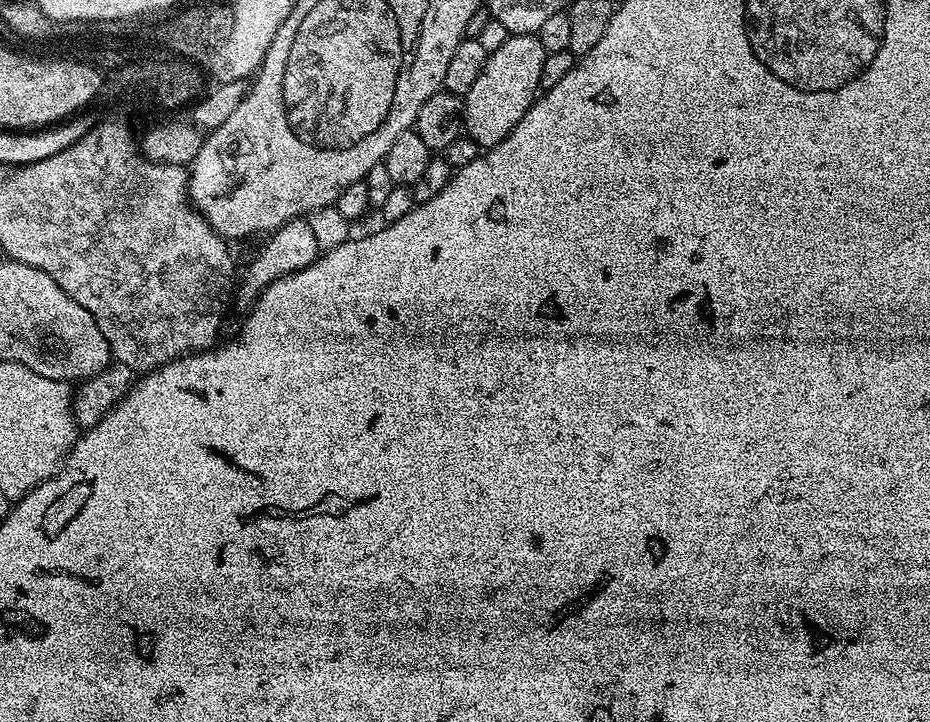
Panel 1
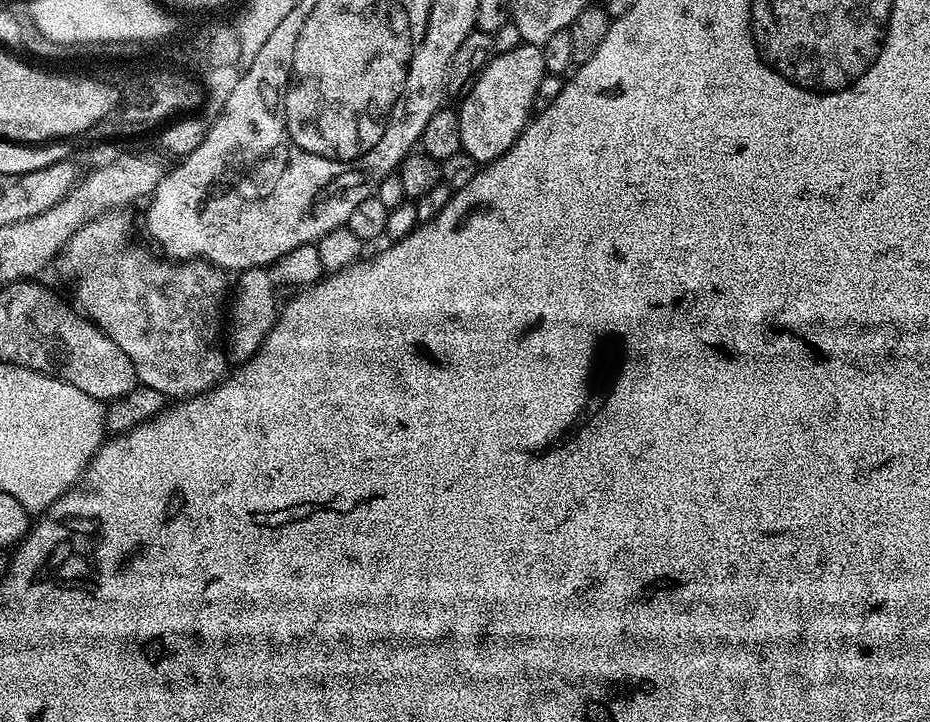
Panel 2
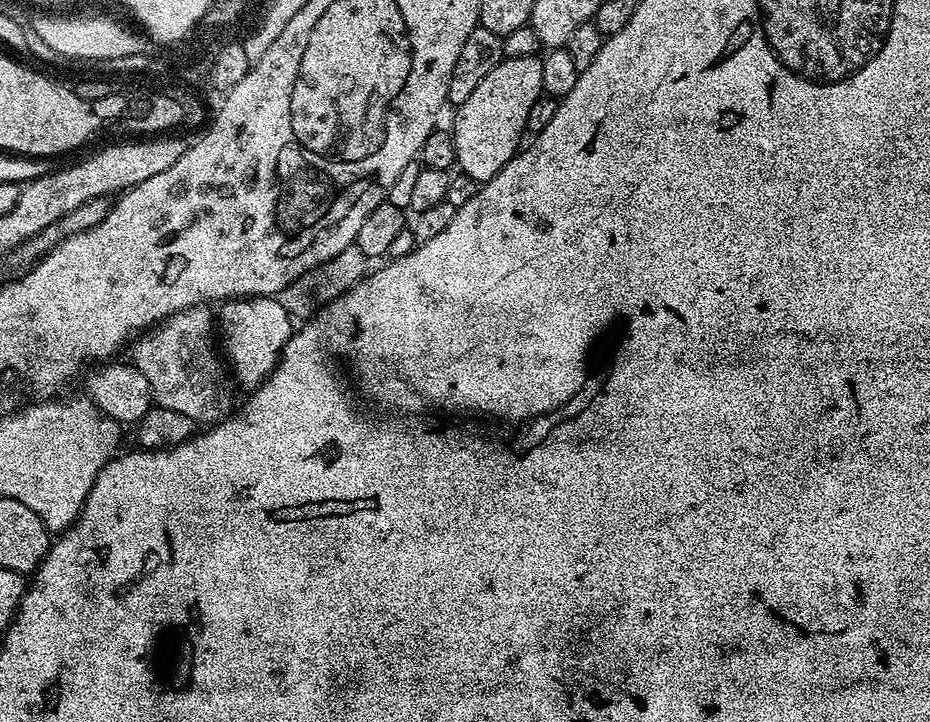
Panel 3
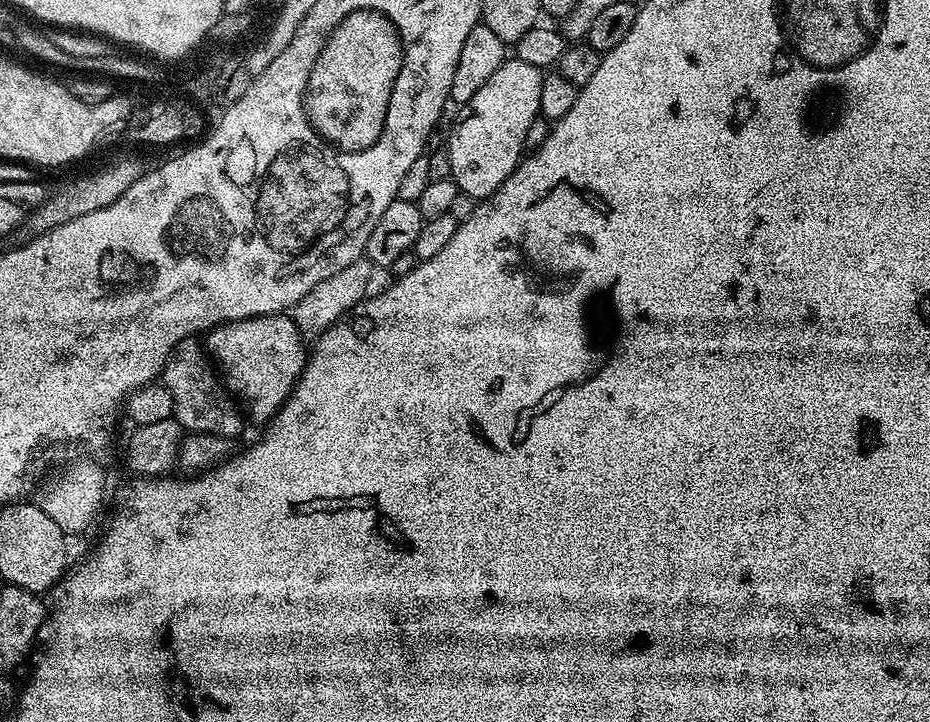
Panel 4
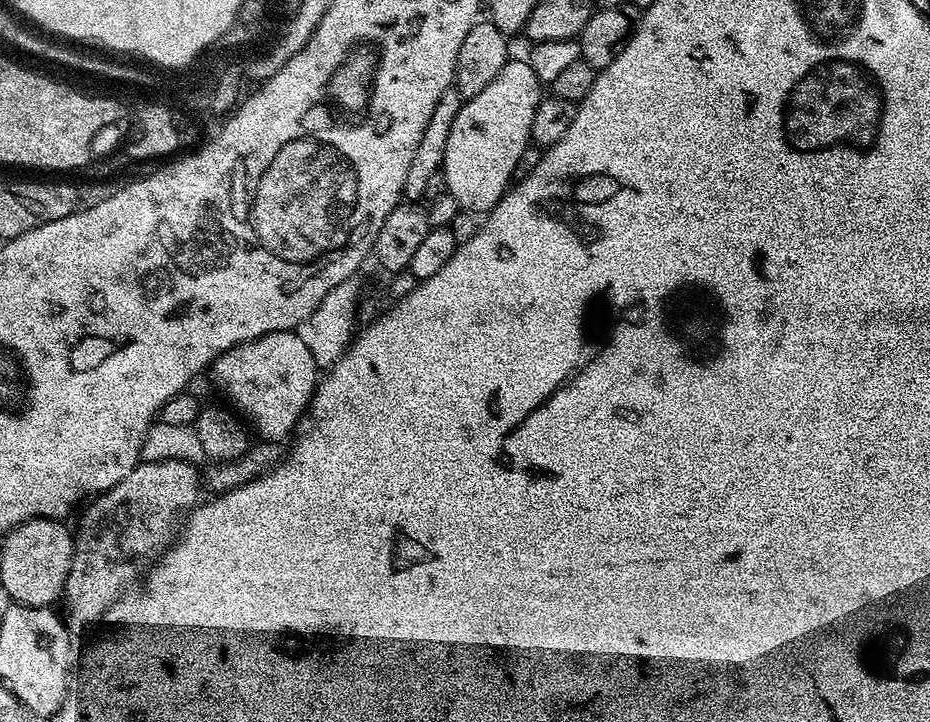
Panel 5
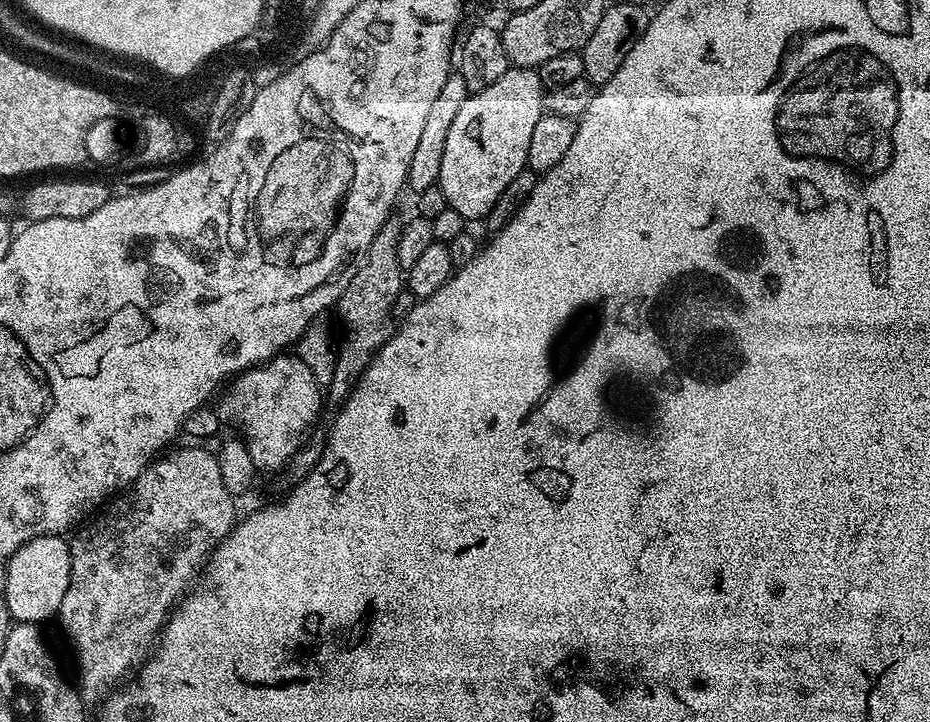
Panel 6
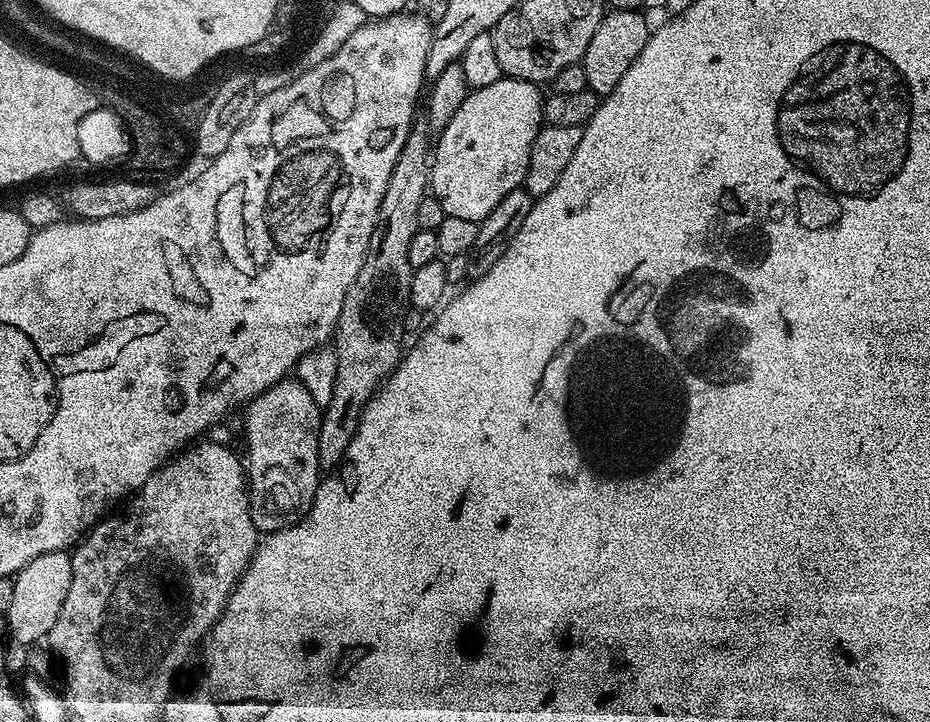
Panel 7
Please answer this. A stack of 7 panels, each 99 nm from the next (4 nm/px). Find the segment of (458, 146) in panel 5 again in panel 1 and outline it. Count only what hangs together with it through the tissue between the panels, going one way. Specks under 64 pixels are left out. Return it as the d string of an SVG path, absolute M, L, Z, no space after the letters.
M508 35L498 50L488 53L488 61L474 81L474 86L462 98L464 101L464 132L481 149L487 150L502 142L518 122L522 114L530 110L541 91L542 62L546 53L539 35Z

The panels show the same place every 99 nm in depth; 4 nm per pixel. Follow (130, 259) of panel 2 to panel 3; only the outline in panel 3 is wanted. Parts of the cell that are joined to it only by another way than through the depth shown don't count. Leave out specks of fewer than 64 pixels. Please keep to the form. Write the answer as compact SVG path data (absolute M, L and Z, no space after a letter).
M197 306L166 317L131 345L130 356L131 363L142 374L146 374L153 401L166 410L186 414L186 418L196 421L200 426L218 424L234 411L234 384L218 351L218 340L214 335L214 312L210 309L208 306Z

